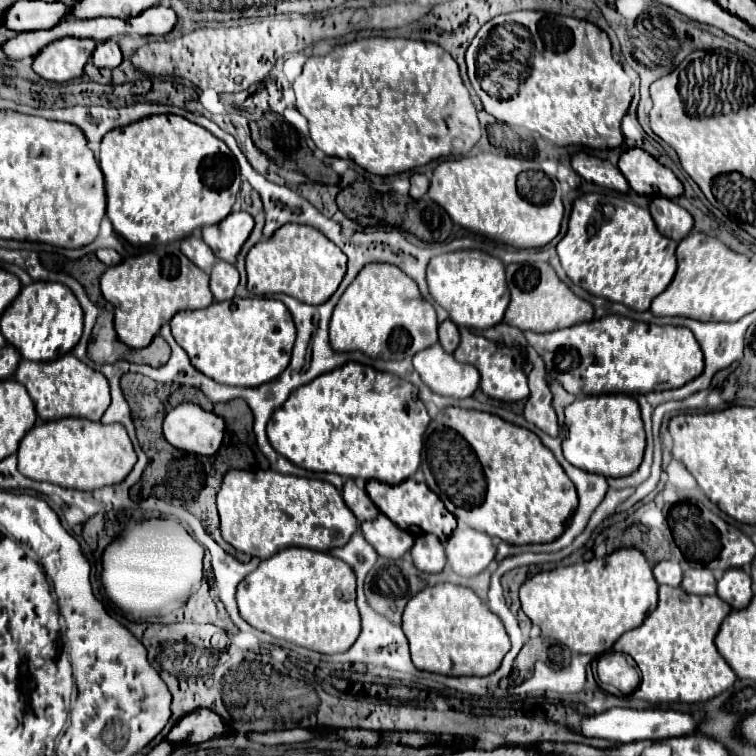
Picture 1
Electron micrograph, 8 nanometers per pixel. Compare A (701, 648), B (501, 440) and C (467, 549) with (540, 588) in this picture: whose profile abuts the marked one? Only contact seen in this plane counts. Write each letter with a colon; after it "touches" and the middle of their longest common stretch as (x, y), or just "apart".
A: touches (641, 622)
B: apart
C: apart

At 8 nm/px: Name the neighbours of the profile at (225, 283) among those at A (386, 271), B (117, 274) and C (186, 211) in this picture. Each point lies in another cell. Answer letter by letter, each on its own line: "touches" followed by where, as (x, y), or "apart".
A: apart
B: touches (210, 287)
C: apart

